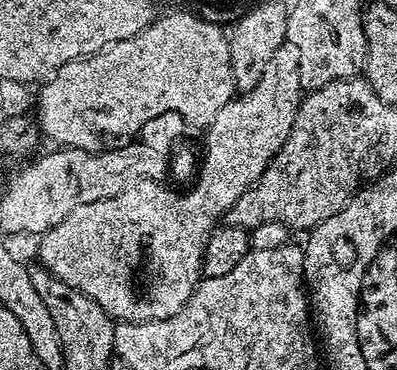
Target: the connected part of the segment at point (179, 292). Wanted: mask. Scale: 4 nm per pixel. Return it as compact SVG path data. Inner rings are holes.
M280 48L273 52L269 64L265 64L255 87L242 91L225 103L205 127L204 134L207 135L203 138L201 165L188 194L170 194L159 187L158 181L147 180L142 183L144 186L140 190L137 185L130 184L112 198L81 204L66 214L56 226L43 231L38 239L38 265L57 276L57 280L80 290L86 298L92 298L112 320L152 322L175 314L191 298L192 291L201 280L207 235L275 158L275 153L291 134L300 101L299 65L295 52L290 48Z

